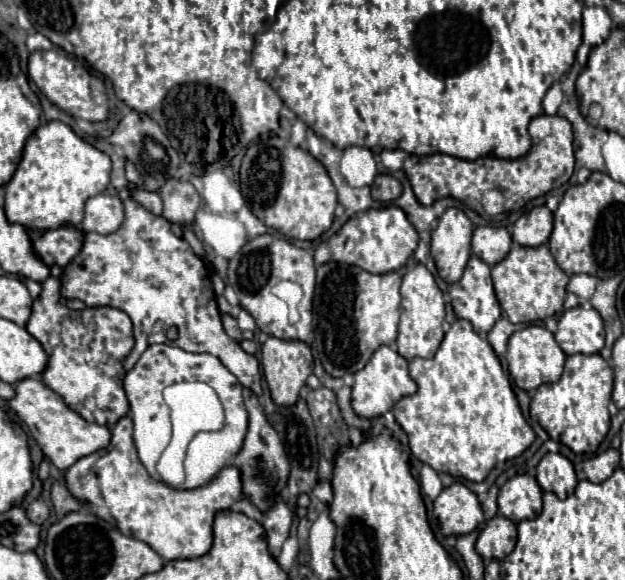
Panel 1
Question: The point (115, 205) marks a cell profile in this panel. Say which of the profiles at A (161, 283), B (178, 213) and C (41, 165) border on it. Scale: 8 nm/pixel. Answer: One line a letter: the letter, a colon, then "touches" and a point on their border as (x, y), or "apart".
A: touches (118, 227)
B: apart
C: touches (85, 202)

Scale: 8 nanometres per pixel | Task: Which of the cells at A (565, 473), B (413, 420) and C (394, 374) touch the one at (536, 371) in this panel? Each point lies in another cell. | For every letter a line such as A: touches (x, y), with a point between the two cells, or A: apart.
A: apart
B: touches (509, 376)
C: apart

